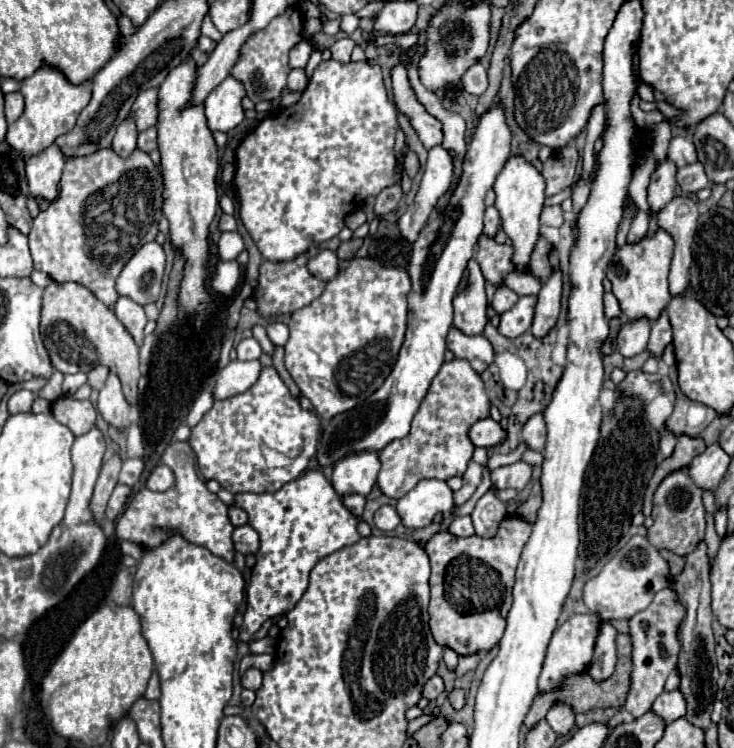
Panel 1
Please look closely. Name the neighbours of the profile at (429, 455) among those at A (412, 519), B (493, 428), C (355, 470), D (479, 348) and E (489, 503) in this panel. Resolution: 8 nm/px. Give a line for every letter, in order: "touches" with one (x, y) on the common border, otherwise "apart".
A: touches (418, 482)
B: touches (470, 428)
C: touches (379, 468)
D: touches (469, 364)
E: apart

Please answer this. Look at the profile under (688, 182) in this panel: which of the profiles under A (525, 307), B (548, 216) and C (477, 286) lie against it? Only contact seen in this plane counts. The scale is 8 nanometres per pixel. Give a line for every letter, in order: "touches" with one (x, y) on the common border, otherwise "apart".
A: apart
B: apart
C: apart

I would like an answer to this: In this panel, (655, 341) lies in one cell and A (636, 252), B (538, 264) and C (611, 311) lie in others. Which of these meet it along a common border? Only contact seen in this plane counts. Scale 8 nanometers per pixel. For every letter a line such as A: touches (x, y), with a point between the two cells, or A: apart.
A: touches (658, 316)
B: apart
C: apart

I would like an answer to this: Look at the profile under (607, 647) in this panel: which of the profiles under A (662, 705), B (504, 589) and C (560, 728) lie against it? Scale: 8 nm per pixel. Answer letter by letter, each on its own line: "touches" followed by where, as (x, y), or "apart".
A: apart
B: apart
C: apart

